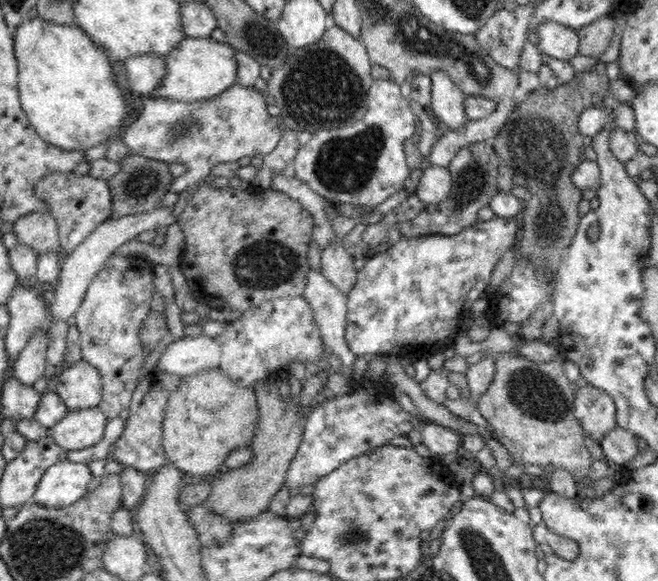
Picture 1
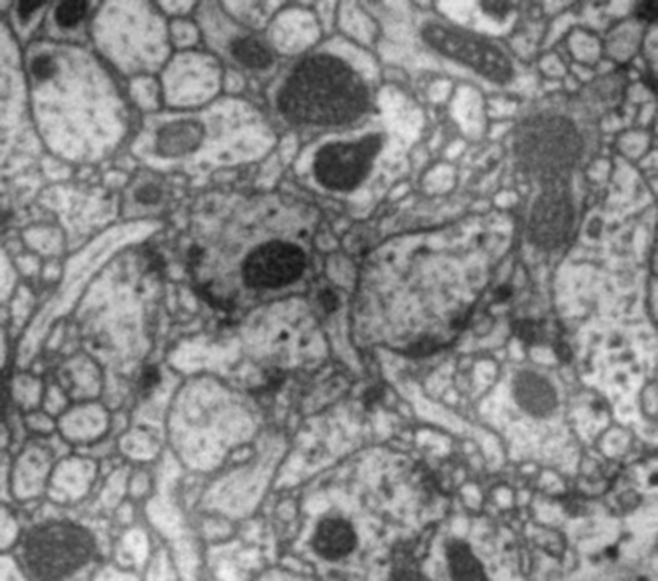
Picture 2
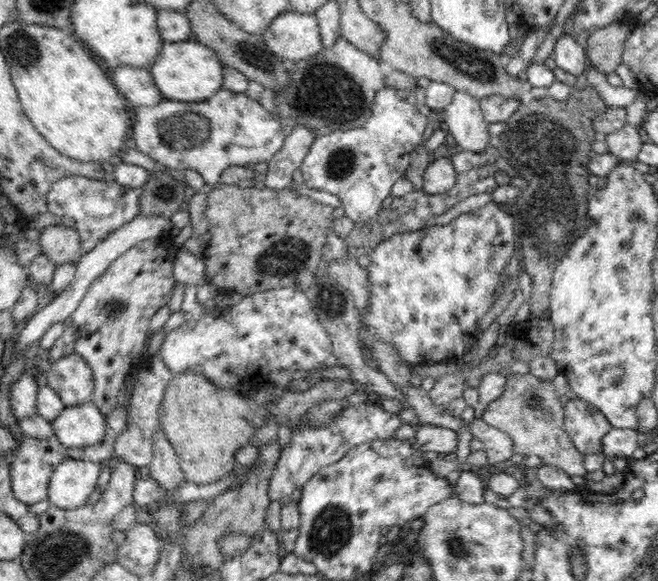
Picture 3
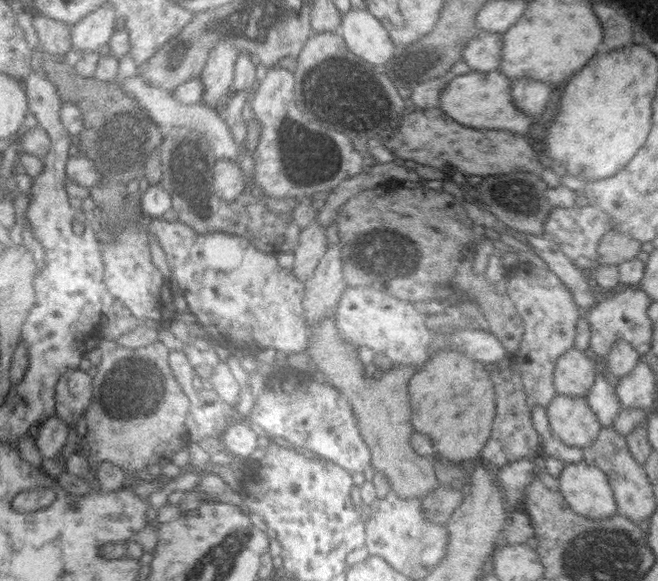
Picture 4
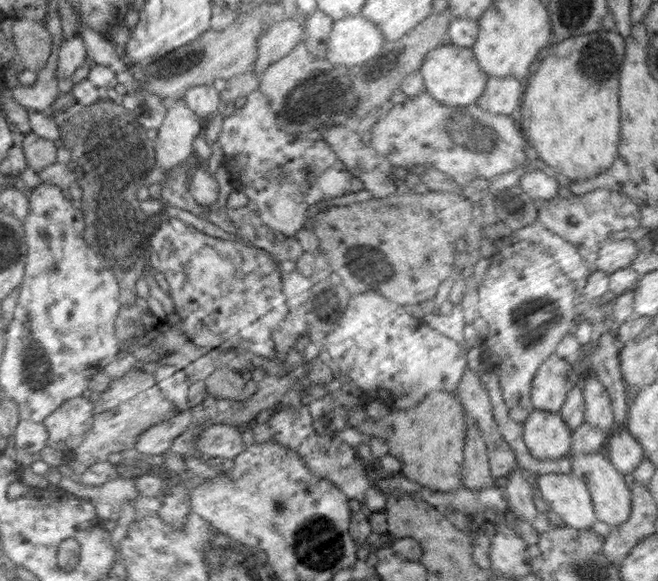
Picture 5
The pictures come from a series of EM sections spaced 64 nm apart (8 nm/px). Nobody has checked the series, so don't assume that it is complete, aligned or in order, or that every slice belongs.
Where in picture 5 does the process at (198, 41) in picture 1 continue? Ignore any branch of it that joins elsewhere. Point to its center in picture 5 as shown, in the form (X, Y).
(452, 74)

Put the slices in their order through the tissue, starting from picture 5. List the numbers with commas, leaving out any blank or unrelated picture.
5, 3, 2, 1, 4

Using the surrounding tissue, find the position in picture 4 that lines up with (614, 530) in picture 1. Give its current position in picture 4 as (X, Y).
(53, 531)

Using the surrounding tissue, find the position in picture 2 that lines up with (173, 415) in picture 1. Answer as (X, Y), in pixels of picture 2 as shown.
(170, 409)

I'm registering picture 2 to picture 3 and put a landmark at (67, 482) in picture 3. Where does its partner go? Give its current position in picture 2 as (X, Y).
(69, 478)

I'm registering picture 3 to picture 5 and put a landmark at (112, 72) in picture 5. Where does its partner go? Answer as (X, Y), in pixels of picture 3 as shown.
(533, 73)

